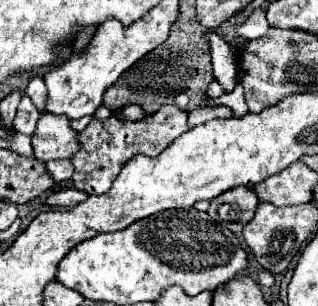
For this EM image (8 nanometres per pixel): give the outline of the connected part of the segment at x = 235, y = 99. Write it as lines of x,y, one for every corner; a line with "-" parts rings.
239,83
233,89
233,93
221,95
219,99
211,99
207,105
227,105
227,107
231,107
233,115
247,115
249,113
249,109
245,107
245,95
243,95
243,89
239,87

